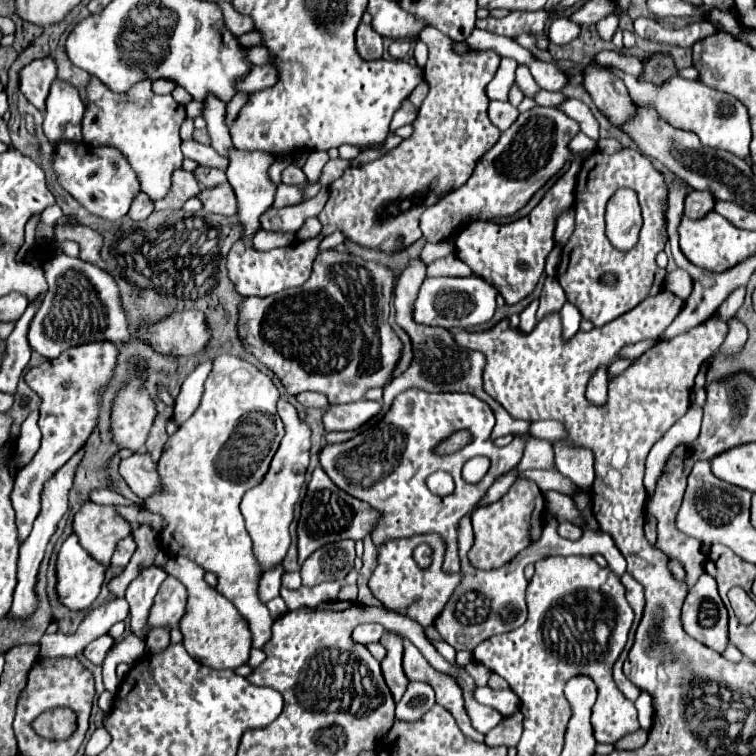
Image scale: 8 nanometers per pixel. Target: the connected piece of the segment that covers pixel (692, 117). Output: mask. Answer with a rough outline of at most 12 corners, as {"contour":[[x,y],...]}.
{"contour":[[621,75],[655,107],[707,147],[749,155],[749,115],[733,95],[673,77],[661,87]]}

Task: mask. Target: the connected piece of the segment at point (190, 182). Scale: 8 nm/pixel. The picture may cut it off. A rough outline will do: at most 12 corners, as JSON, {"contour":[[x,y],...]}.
{"contour":[[177,169],[169,195],[155,209],[181,209],[201,193],[193,171]]}

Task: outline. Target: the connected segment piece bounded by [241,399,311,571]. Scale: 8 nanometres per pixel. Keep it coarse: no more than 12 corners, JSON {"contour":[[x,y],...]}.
{"contour":[[277,403],[285,437],[241,513],[263,571],[287,555],[311,429]]}

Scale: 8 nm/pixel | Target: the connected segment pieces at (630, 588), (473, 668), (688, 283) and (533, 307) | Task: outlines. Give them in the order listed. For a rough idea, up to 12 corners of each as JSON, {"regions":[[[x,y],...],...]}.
{"regions":[[[623,573],[627,601],[635,611],[633,631],[645,607],[643,587],[629,573]],[[475,661],[465,666],[478,687],[486,686],[492,671]],[[677,268],[667,273],[665,288],[685,300],[693,283]],[[539,301],[529,303],[525,311],[521,311],[519,329],[525,333],[533,331]]]}

